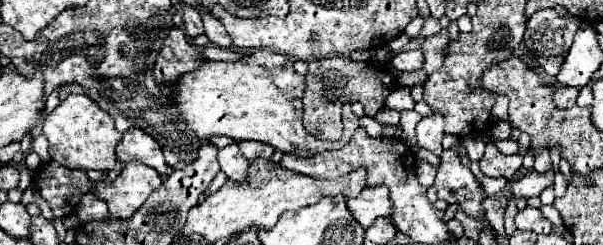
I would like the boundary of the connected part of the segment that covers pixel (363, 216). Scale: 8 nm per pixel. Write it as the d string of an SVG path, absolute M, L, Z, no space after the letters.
M365 187L359 197L347 199L347 209L351 215L367 229L375 217L389 217L391 213L391 201L389 201L389 191L385 187L375 187L369 189Z

